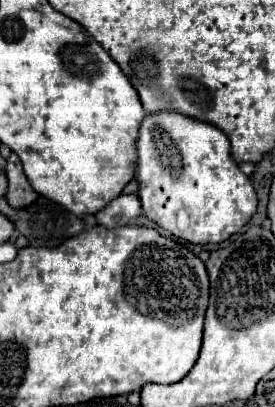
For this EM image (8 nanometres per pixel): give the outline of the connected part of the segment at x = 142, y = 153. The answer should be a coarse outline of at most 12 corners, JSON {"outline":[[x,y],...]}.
{"outline":[[146,114],[142,212],[172,236],[220,244],[256,212],[216,126]]}

